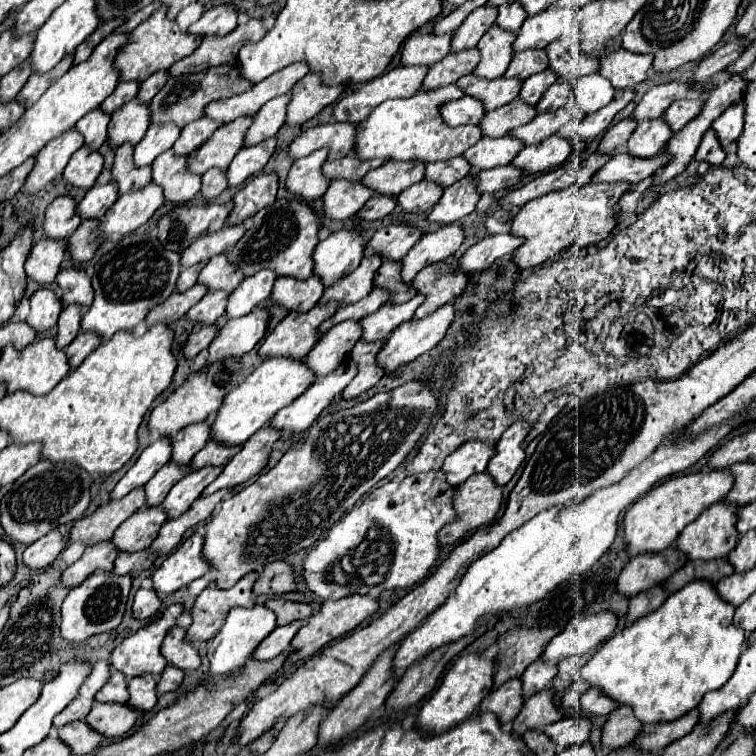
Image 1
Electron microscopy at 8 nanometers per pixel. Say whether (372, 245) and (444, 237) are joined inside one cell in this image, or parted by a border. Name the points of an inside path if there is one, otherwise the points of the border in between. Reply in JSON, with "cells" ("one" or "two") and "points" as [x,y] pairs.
{"cells":"two","points":[[401,261],[409,253],[409,250],[422,238],[422,236]]}

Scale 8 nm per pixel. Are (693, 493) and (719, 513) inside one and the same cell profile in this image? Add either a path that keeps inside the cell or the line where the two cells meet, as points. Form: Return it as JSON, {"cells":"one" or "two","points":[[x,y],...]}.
{"cells":"two","points":[[674,547],[674,543],[678,540],[679,534],[685,529],[685,526],[697,520],[713,504],[724,501]]}

